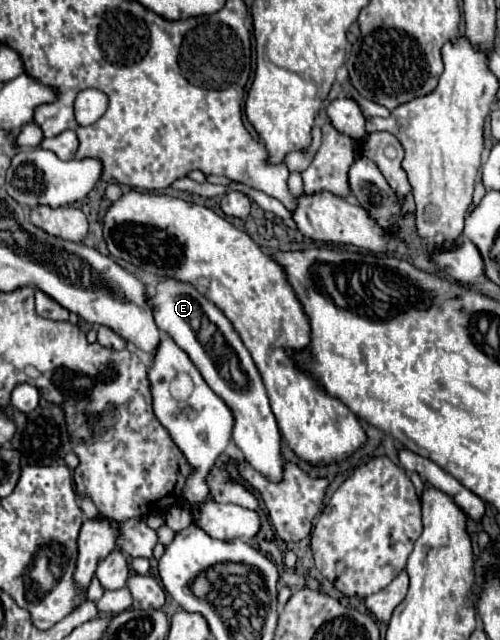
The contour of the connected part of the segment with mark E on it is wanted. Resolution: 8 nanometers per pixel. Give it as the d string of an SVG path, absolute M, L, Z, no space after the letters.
M159 278L155 294L147 296L147 304L153 310L155 324L167 332L183 352L187 352L211 390L231 408L235 416L233 440L245 454L245 460L269 480L279 482L283 472L279 426L271 412L259 370L229 318L215 304L203 298L195 286L175 278Z

